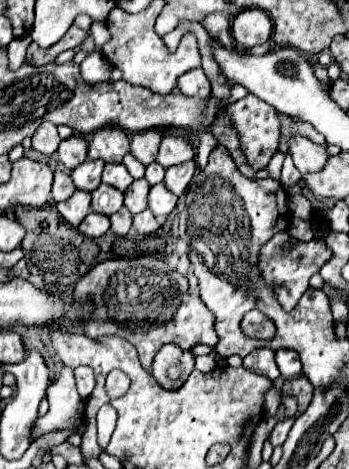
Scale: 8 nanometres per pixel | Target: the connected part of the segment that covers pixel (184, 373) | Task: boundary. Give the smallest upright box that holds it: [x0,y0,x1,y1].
[152,345,194,389]

